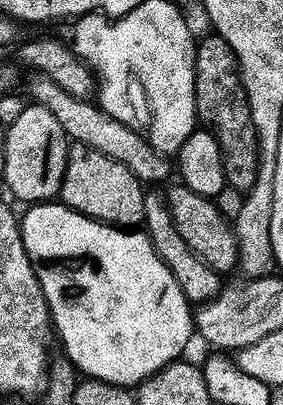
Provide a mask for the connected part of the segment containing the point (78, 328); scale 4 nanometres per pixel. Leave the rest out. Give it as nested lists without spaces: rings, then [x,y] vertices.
[[[50,201],[48,203],[34,203],[24,208],[25,213],[21,215],[21,240],[23,241],[24,251],[35,269],[39,285],[43,289],[44,299],[48,303],[50,322],[55,328],[55,335],[61,339],[73,339],[73,347],[81,351],[81,363],[85,367],[101,367],[99,378],[108,383],[117,383],[121,387],[130,385],[140,385],[143,380],[153,375],[160,367],[166,367],[169,363],[182,358],[181,350],[189,343],[189,338],[194,338],[194,312],[191,310],[191,304],[185,298],[183,289],[171,277],[171,269],[163,265],[159,253],[151,245],[149,236],[141,229],[122,229],[114,227],[108,223],[100,223],[97,219],[87,217],[83,213],[73,211],[66,207],[60,201]]]

